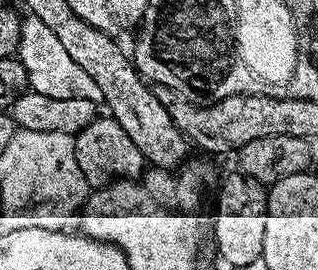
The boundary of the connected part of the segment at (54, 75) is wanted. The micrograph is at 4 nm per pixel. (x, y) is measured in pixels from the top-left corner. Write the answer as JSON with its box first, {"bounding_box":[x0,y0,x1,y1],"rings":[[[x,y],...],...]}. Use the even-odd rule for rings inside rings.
{"bounding_box":[16,16,102,104],"rings":[[[32,16],[22,18],[16,56],[20,64],[24,64],[26,80],[33,93],[52,96],[56,100],[92,100],[96,104],[102,102],[102,93],[96,80],[92,80],[92,76],[88,76],[88,72],[84,72],[84,68],[80,68],[80,64],[76,64],[68,52],[64,52],[56,34]]]}

